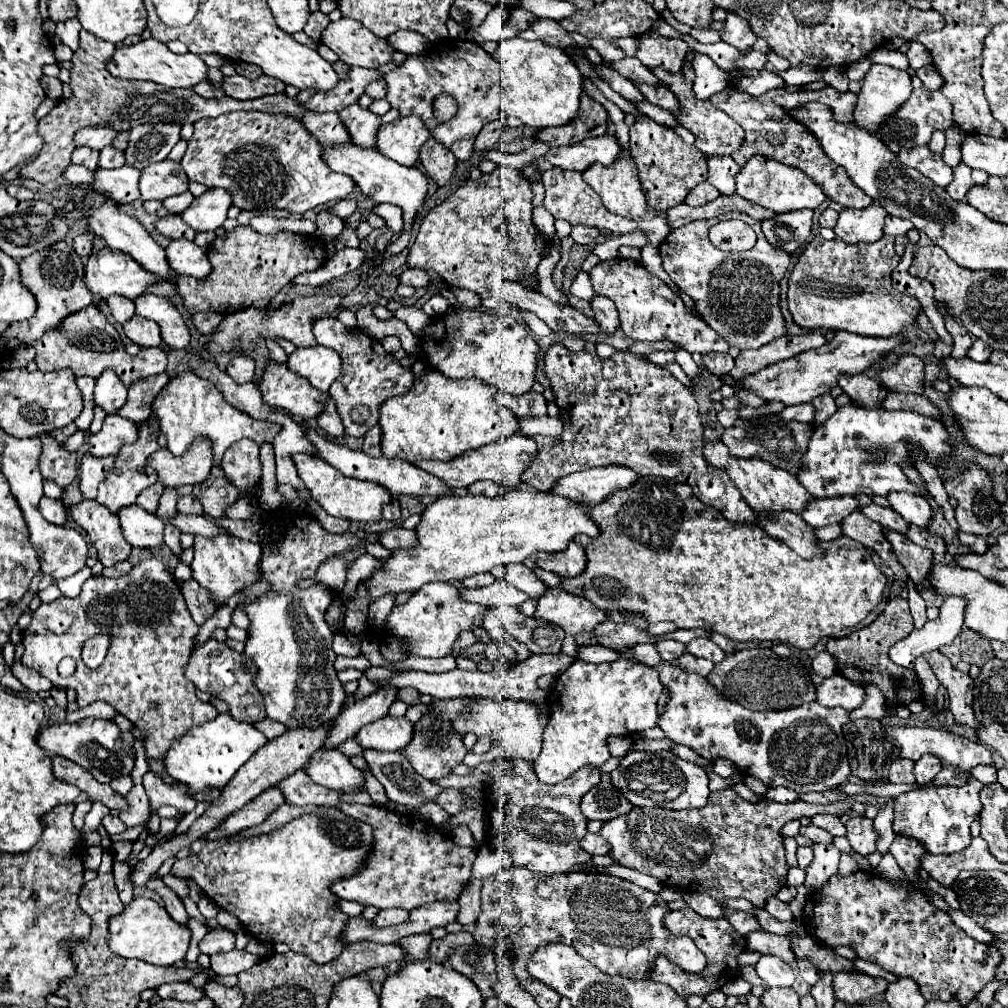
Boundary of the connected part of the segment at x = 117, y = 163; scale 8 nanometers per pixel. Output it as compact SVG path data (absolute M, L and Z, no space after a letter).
M112 146L100 150L100 168L120 168L124 166L124 154Z

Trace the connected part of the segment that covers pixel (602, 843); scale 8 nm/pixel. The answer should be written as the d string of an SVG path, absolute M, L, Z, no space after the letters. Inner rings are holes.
M590 832L580 840L580 848L584 848L584 852L588 854L608 854L610 850L608 842L600 834L590 834Z

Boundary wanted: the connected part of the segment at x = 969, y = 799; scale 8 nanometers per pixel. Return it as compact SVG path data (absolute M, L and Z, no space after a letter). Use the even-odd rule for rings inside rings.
M970 776L968 784L960 788L928 786L900 794L894 802L894 832L898 836L918 840L930 854L954 854L964 850L972 842L970 824L982 810L982 802L978 798L982 786L982 782Z

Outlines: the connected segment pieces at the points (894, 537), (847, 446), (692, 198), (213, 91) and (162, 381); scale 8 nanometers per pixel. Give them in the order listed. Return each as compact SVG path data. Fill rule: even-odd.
M884 530L884 536L892 544L898 562L906 568L908 576L912 578L912 582L920 582L930 574L930 568L932 568L932 562L934 562L934 554L928 548L922 548L922 546L910 542L900 532Z
M856 404L838 408L824 426L814 428L808 444L808 452L802 456L800 484L812 492L812 496L856 496L856 494L880 494L886 496L892 490L906 490L918 494L900 468L902 460L910 460L906 442L912 440L926 448L928 460L936 462L950 454L950 442L946 428L930 418L906 410L866 410Z
M704 182L704 184L698 184L698 186L686 196L684 204L688 204L688 206L704 206L704 204L716 200L718 196L720 196L720 192L718 192L716 188L712 188L708 182Z
M208 80L196 84L194 90L198 92L198 96L204 96L204 98L222 98L222 96L224 96L224 90L222 90L222 88L216 88L216 86L210 84Z
M162 372L160 376L152 376L152 378L144 378L136 384L132 384L128 388L128 402L116 410L118 416L124 416L132 422L142 422L146 418L150 418L152 414L152 400L156 398L156 394L168 384L168 376Z

